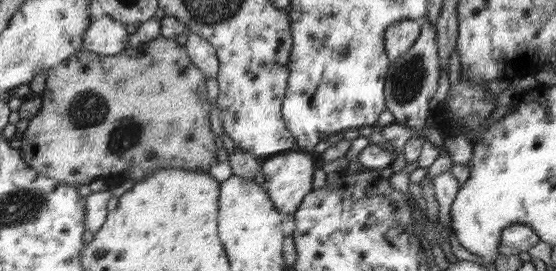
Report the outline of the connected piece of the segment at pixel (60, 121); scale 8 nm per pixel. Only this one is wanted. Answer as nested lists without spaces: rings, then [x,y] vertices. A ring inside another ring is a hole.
[[[158,37],[148,43],[142,43],[139,47],[126,48],[121,54],[116,56],[102,56],[94,54],[92,51],[80,50],[72,58],[66,59],[60,65],[48,70],[46,77],[46,87],[38,96],[35,112],[29,117],[28,128],[22,133],[19,151],[22,157],[25,157],[26,163],[30,165],[40,175],[48,175],[52,179],[80,187],[88,185],[98,179],[98,177],[108,177],[108,175],[122,175],[126,179],[144,179],[148,173],[154,173],[158,169],[186,169],[188,171],[198,171],[208,173],[210,165],[216,161],[216,141],[214,133],[210,131],[210,119],[208,113],[211,111],[208,105],[206,94],[206,85],[204,85],[204,73],[196,67],[190,59],[184,46],[179,46],[174,39]]]

